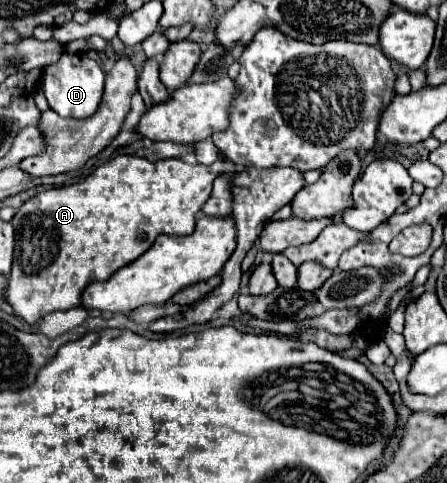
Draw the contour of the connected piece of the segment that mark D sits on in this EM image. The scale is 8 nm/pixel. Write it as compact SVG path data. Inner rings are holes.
M62 55L54 65L48 65L42 79L42 91L50 103L50 107L60 113L60 117L84 119L92 117L102 101L104 91L104 73L100 65L86 55Z

